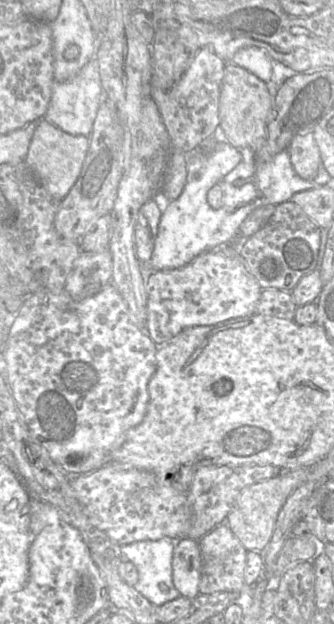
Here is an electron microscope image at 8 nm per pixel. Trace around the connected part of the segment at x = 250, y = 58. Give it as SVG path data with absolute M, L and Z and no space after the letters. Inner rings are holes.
M245 47L236 52L231 62L243 67L260 80L273 87L279 87L285 77L278 72L278 66L268 53L258 47Z

